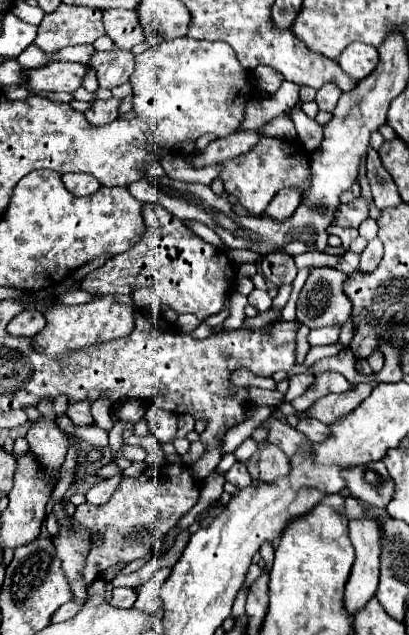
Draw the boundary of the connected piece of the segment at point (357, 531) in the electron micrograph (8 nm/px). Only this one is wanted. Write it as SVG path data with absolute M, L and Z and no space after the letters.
M372 519L350 521L350 539L356 549L350 579L344 591L348 615L356 615L376 595L380 565L380 529Z

